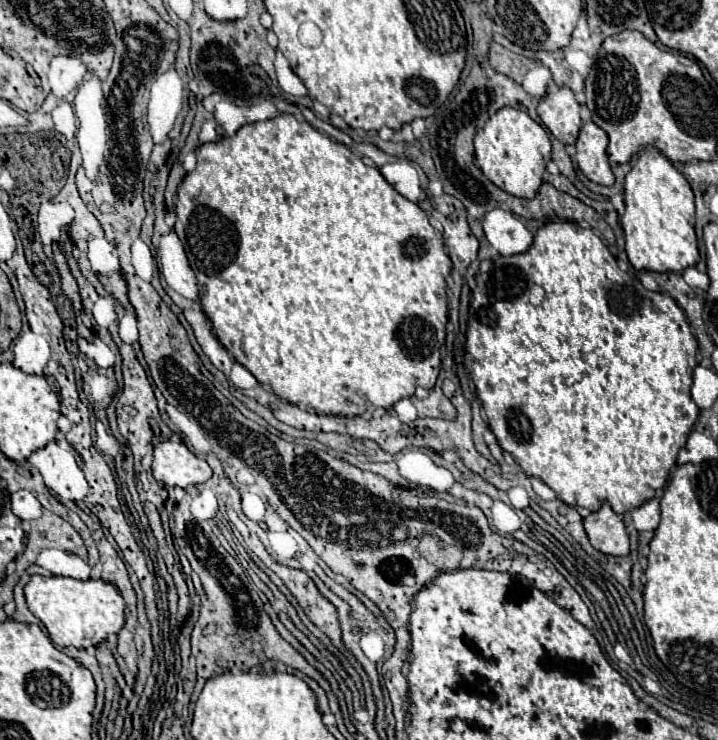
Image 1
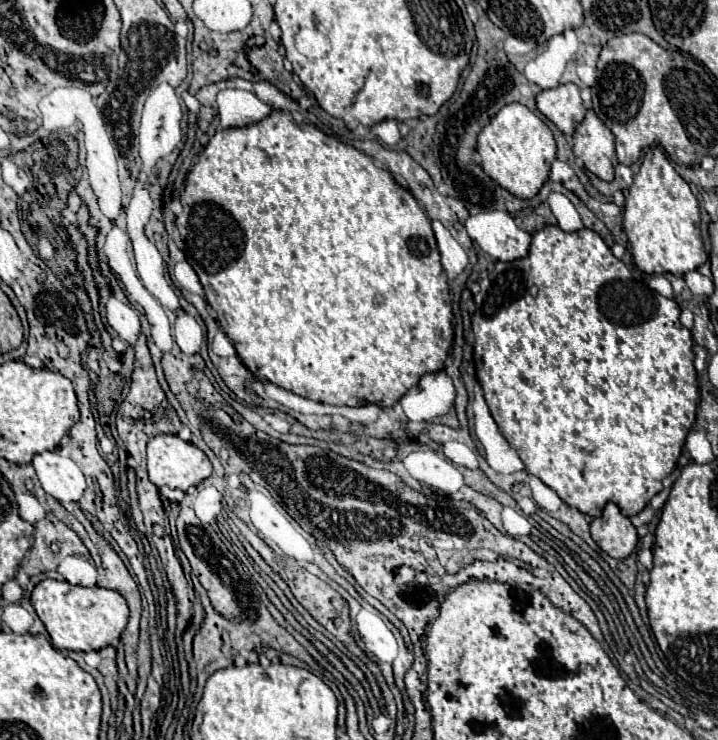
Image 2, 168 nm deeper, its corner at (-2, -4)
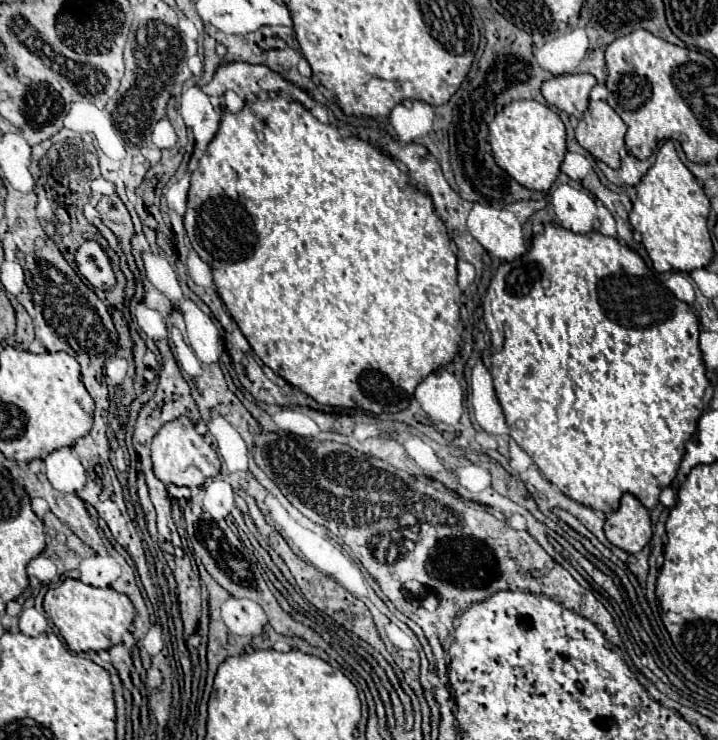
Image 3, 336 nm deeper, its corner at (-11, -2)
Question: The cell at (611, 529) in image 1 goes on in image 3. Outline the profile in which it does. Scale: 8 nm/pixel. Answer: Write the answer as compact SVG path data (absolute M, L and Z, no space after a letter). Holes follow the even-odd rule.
M623 494L619 510L605 520L605 536L613 546L637 554L653 536L649 510L635 496Z

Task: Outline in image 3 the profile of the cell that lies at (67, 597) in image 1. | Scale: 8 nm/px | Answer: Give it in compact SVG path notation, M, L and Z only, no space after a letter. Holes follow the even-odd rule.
M63 580L61 586L51 588L45 594L43 602L45 614L59 628L67 646L75 652L89 650L109 650L121 642L123 634L133 624L133 604L125 594L119 594L113 588L95 588L87 586L81 580Z

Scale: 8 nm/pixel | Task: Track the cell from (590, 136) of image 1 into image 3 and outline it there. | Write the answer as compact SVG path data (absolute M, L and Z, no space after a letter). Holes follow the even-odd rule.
M591 100L575 128L575 136L577 142L595 158L603 160L611 168L619 168L619 152L625 146L625 130L625 122L607 102Z

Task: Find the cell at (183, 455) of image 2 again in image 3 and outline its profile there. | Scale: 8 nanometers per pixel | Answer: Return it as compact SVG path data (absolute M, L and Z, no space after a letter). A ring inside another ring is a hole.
M187 418L167 422L155 434L151 454L153 454L153 472L163 484L189 486L189 488L201 486L207 478L217 476L219 468L221 468L221 462L217 458L215 448L205 442L205 438L195 430L195 424Z

